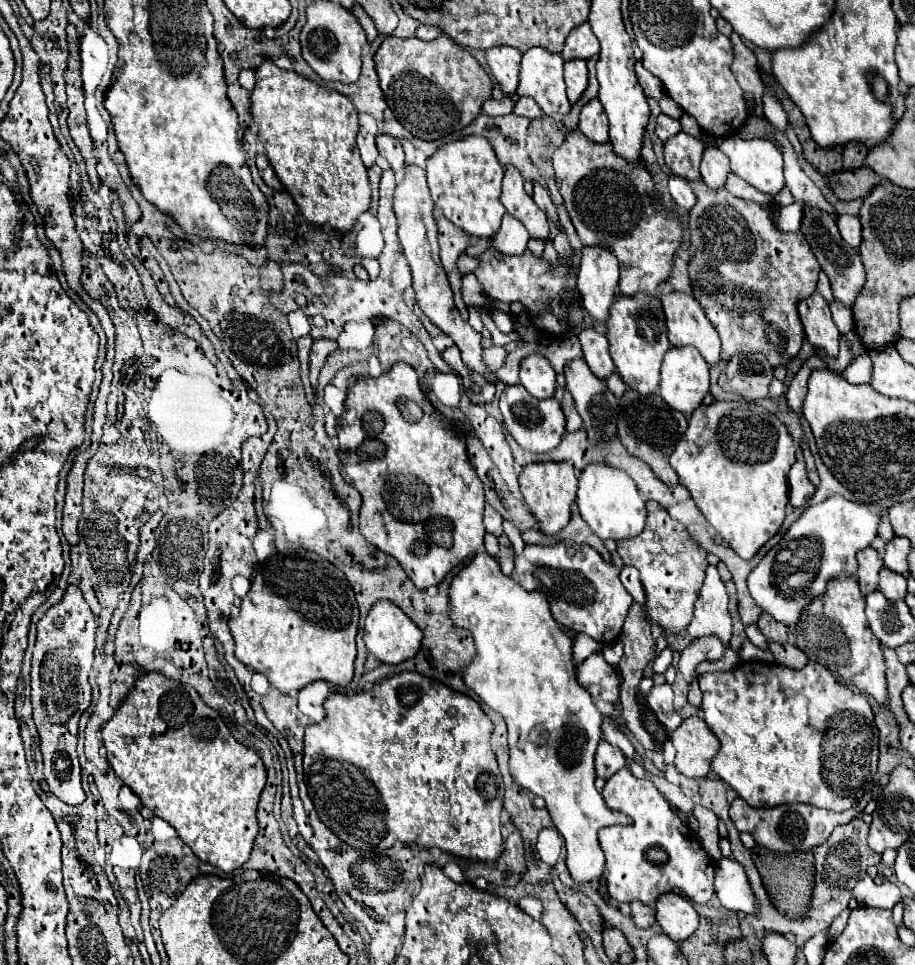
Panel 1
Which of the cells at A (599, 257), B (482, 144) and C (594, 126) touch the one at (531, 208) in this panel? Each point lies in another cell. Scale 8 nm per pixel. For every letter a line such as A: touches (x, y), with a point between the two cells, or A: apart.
A: apart
B: touches (502, 190)
C: apart

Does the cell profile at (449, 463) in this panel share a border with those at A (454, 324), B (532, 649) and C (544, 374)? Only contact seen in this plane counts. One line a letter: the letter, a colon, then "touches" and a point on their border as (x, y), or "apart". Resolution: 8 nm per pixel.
A: apart
B: touches (467, 560)
C: apart

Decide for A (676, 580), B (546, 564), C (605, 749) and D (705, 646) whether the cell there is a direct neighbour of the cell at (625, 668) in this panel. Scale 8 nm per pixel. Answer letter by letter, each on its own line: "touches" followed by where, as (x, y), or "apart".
A: touches (646, 615)
B: touches (624, 620)
C: apart
D: apart

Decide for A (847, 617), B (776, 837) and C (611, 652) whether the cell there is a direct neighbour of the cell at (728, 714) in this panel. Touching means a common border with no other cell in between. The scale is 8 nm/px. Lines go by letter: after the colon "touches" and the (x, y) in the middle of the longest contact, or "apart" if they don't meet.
A: touches (836, 678)
B: touches (800, 803)
C: apart

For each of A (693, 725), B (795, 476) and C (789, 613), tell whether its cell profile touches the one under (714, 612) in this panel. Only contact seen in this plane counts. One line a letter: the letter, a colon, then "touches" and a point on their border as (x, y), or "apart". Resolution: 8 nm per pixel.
A: apart
B: apart
C: apart

